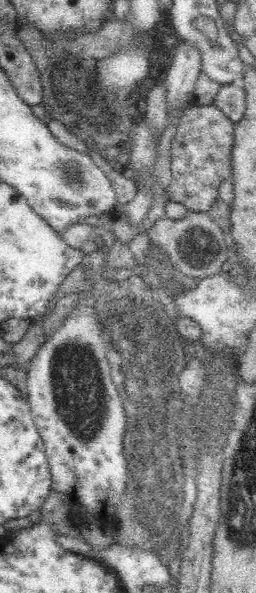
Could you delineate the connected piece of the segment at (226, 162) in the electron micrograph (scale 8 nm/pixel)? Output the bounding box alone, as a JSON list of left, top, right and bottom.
[167,103,235,212]

